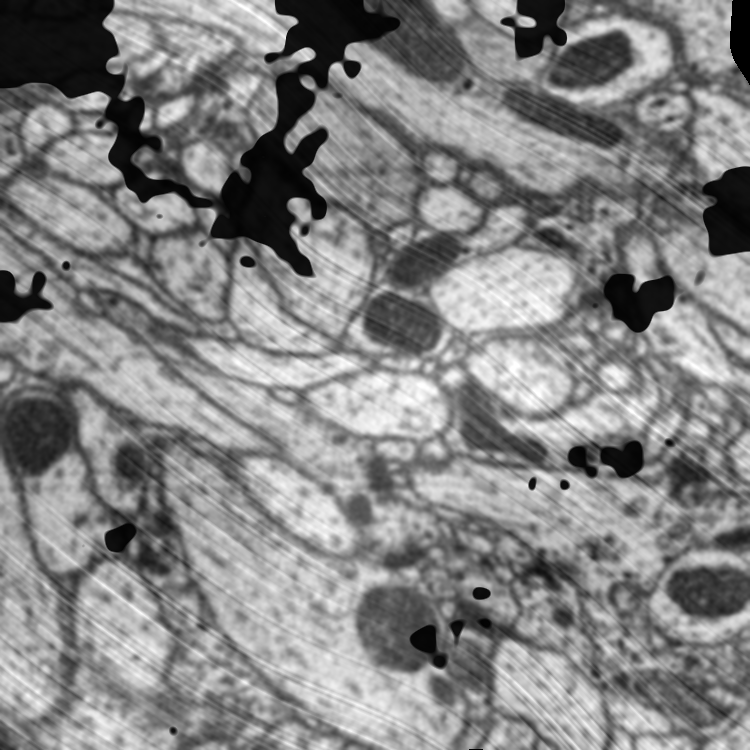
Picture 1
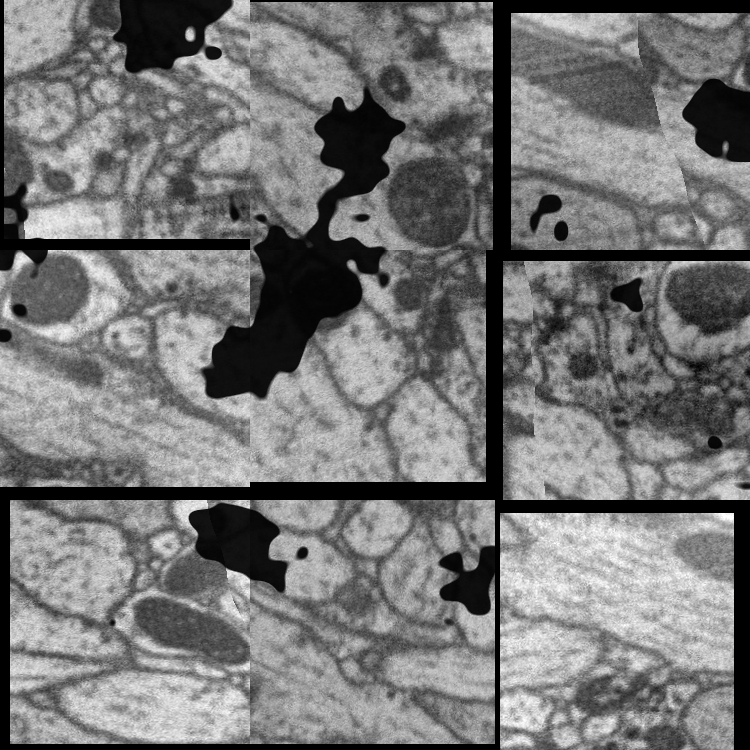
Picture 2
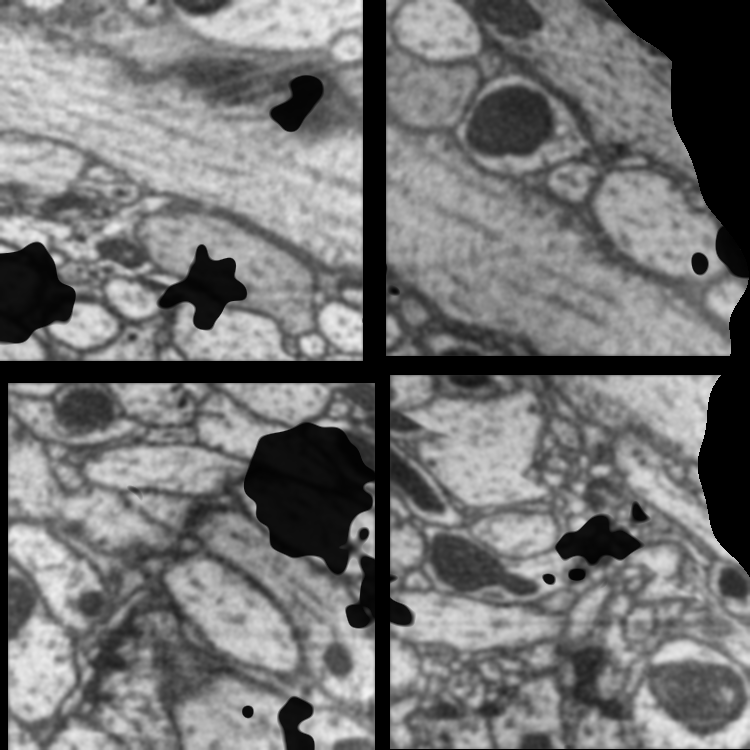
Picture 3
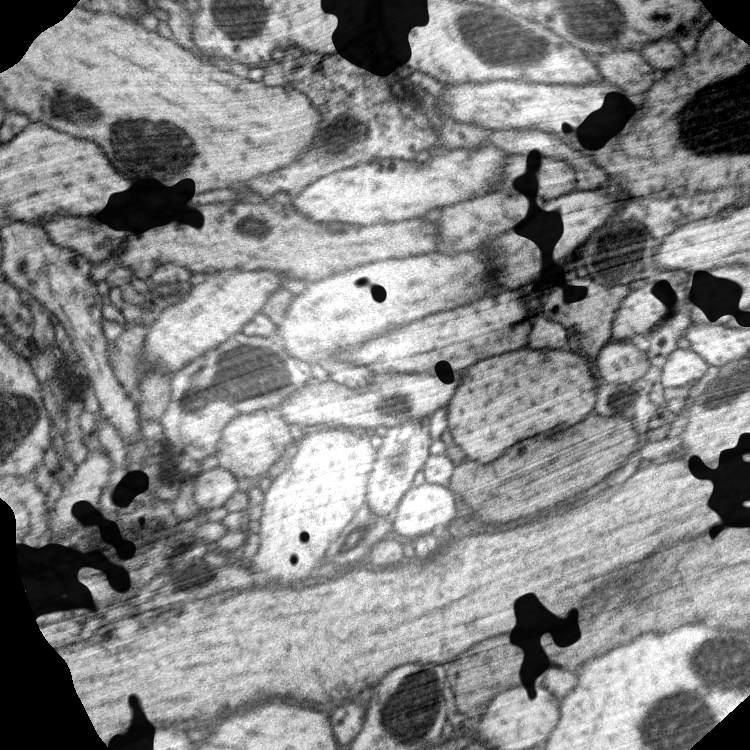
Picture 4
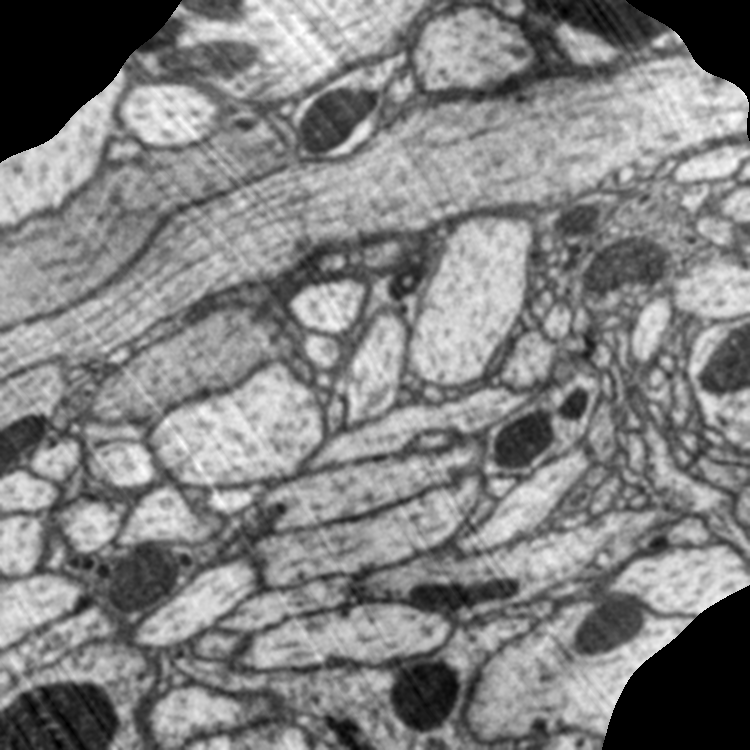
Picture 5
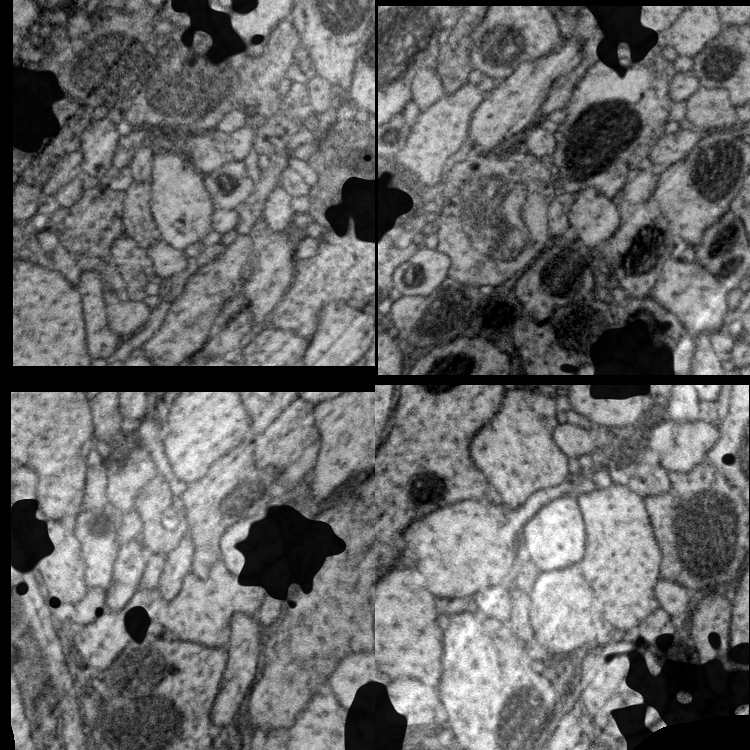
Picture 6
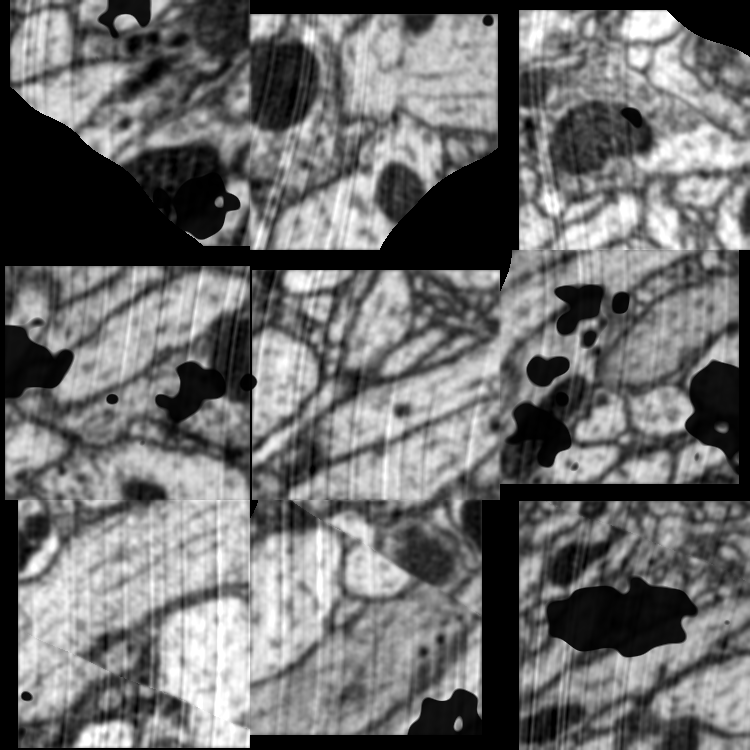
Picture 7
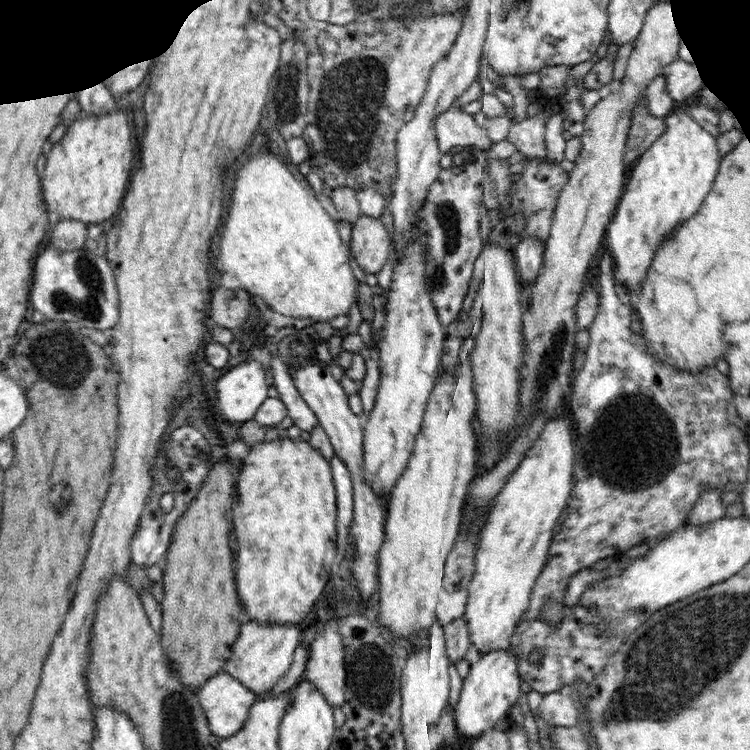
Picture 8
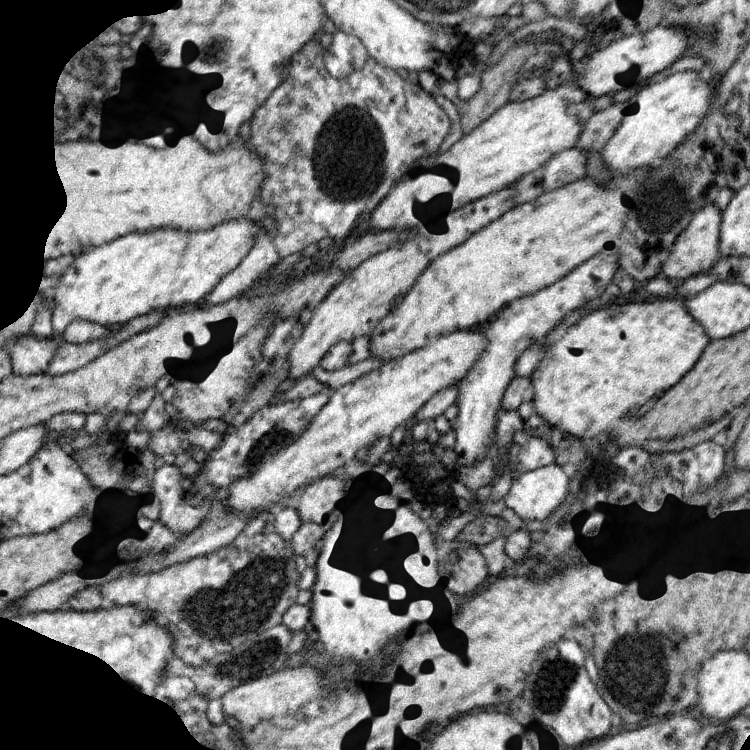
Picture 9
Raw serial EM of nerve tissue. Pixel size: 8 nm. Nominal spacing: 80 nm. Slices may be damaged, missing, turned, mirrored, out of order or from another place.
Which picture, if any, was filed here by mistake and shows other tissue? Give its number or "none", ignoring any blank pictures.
6

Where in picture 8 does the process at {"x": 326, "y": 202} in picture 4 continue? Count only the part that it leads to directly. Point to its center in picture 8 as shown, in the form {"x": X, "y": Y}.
{"x": 513, "y": 547}

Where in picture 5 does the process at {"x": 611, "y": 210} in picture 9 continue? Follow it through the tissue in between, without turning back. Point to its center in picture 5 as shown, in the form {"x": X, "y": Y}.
{"x": 392, "y": 536}

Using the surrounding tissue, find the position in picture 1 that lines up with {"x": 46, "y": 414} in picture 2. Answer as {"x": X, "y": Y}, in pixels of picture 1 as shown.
{"x": 550, "y": 165}

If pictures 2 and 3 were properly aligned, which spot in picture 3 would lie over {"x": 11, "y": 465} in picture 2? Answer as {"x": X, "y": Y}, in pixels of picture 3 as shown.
{"x": 430, "y": 319}

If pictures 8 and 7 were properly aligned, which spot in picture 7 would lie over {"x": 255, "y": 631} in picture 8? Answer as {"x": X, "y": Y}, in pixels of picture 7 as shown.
{"x": 672, "y": 396}

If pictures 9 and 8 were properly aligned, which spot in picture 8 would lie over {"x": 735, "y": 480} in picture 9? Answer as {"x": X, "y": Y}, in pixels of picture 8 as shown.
{"x": 108, "y": 549}

